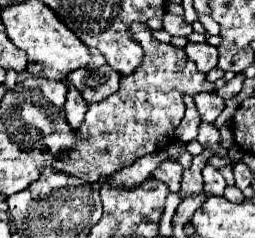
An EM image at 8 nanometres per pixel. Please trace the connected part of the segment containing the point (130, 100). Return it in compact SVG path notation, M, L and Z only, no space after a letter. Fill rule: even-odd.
M146 23L130 25L130 35L144 49L144 59L130 75L120 77L120 89L100 103L88 105L86 119L76 135L82 143L66 149L52 165L54 171L80 177L88 183L100 181L100 177L112 175L124 167L130 167L136 159L162 151L176 141L176 127L184 117L184 95L196 95L212 91L214 85L206 81L206 74L198 71L188 61L184 49L176 49L168 43L160 43L150 35Z

